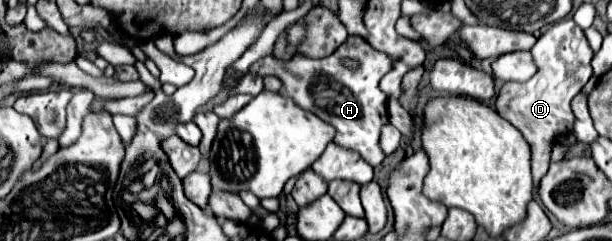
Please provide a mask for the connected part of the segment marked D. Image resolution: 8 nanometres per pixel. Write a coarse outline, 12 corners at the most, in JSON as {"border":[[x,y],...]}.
{"border":[[571,18],[541,34],[539,72],[505,82],[497,112],[529,142],[533,180],[573,130],[593,50]]}

